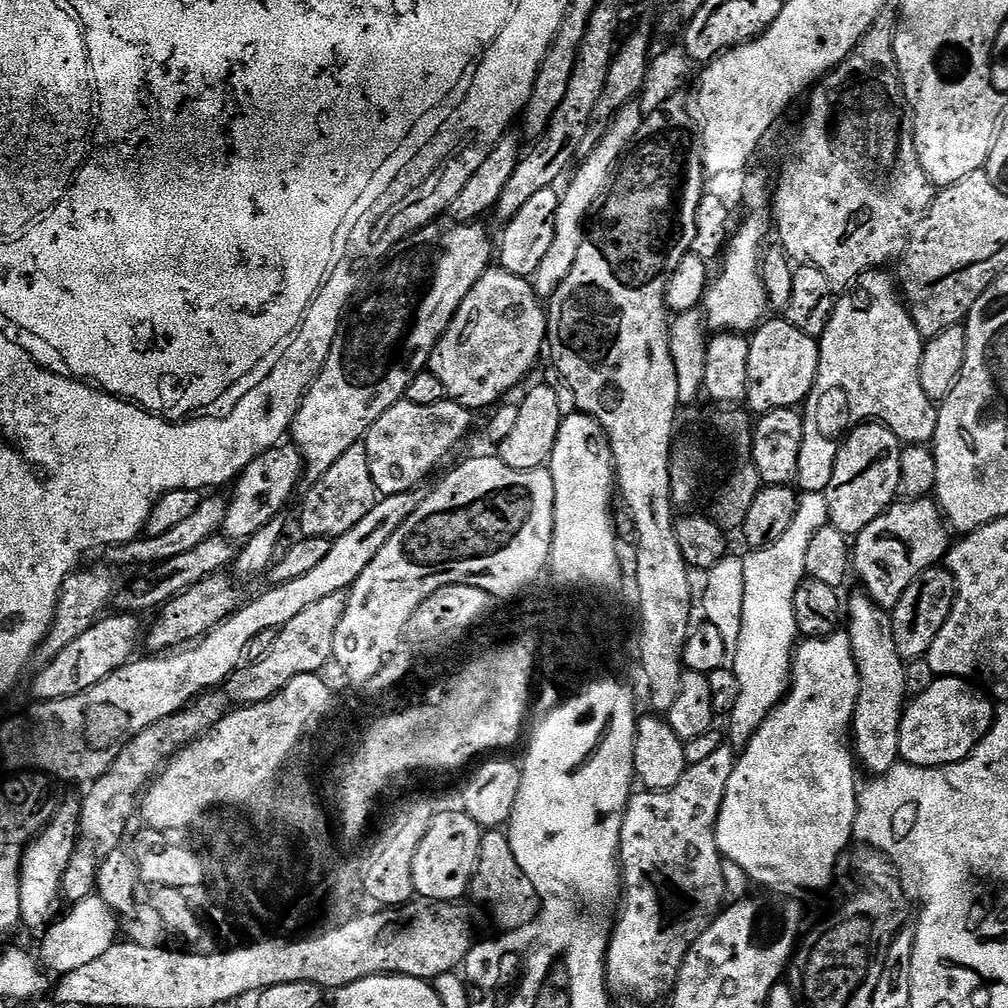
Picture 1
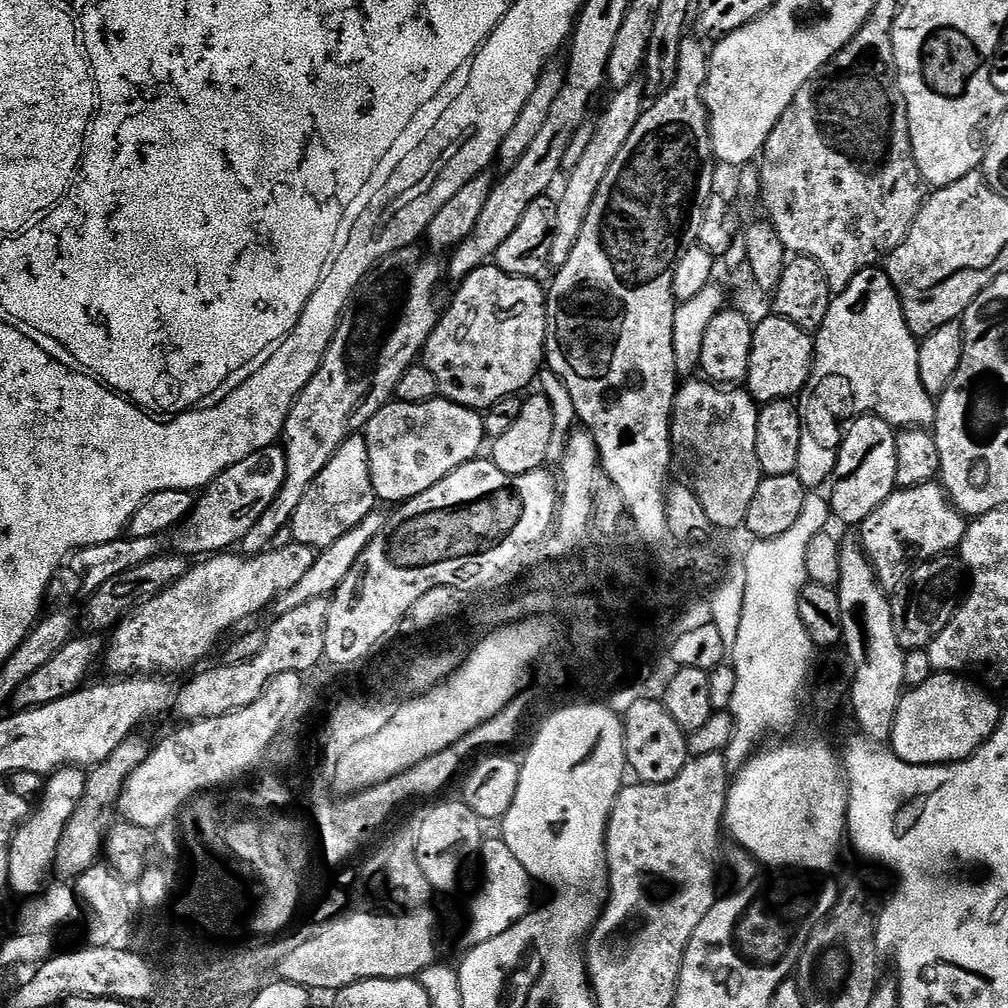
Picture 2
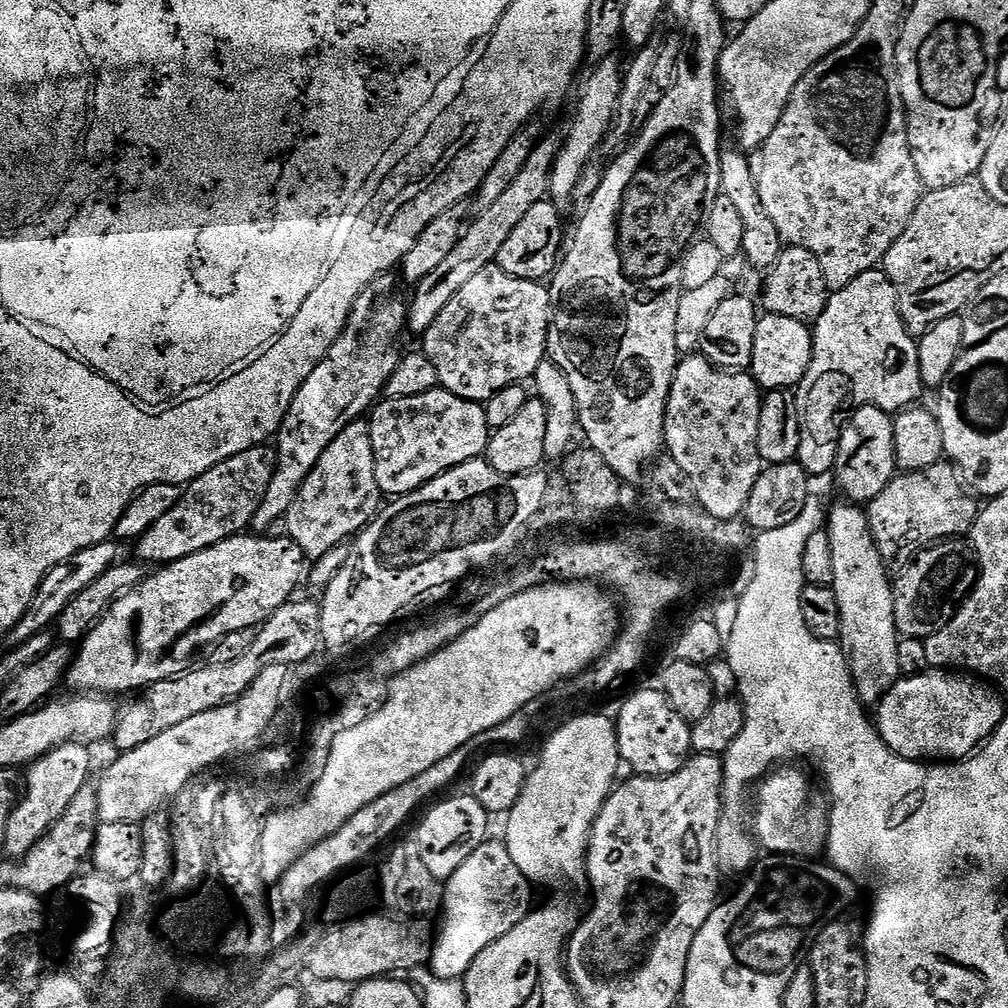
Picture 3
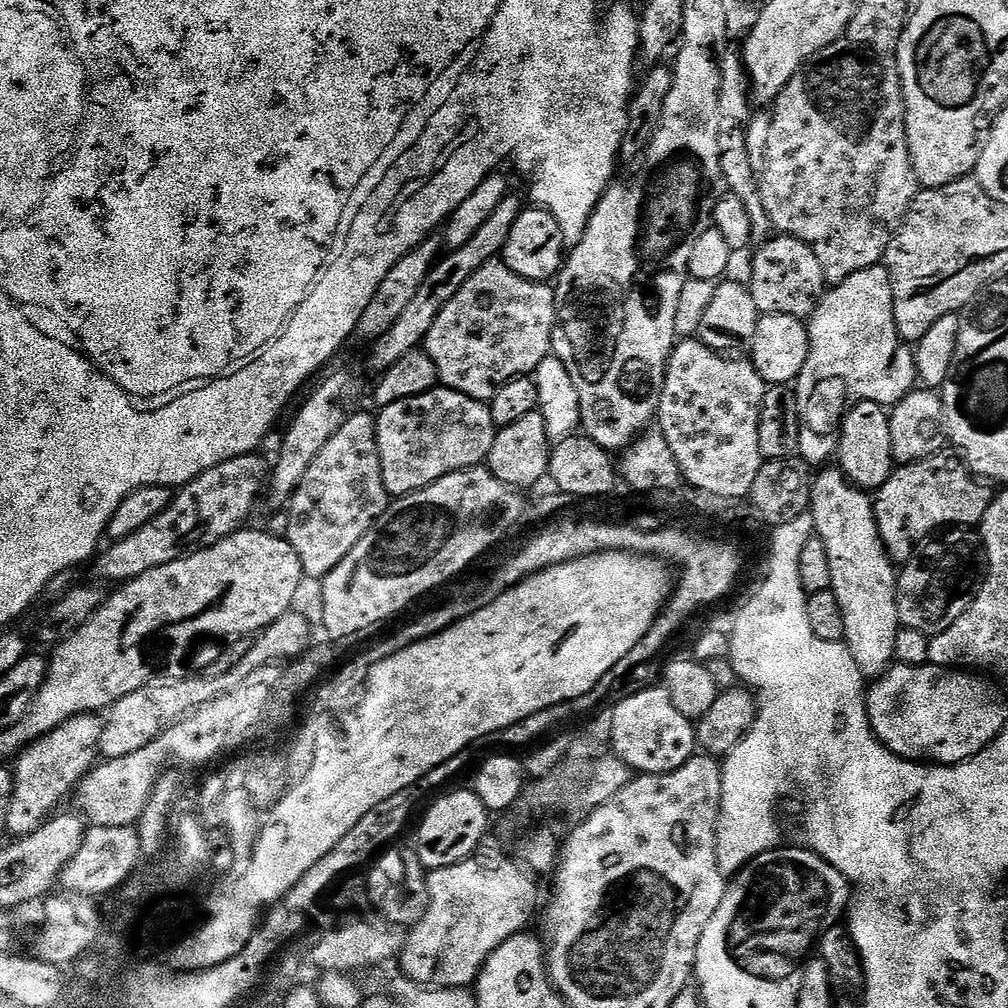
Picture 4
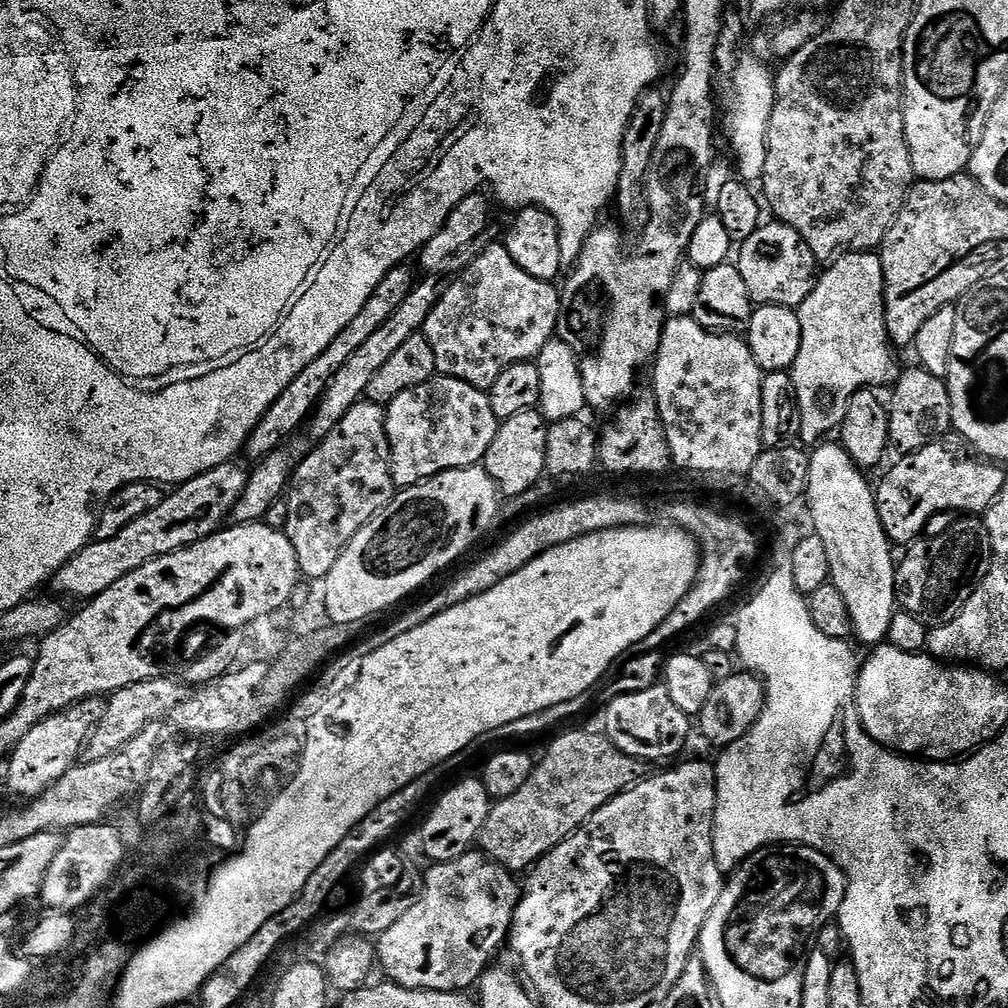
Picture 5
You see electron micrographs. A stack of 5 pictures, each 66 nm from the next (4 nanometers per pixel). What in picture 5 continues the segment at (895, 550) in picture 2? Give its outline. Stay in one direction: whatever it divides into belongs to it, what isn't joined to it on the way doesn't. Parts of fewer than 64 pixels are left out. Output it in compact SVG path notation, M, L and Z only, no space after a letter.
M937 442L917 452L901 455L899 457L900 461L881 478L880 485L878 483L875 485L878 518L882 518L882 526L893 545L907 546L913 543L923 533L920 531L939 512L983 514L988 511L988 507L998 498L1002 486L1006 483L1005 469L999 463L985 462L983 459L977 458L975 455L970 454L967 447L961 446L959 443L956 443L957 445L948 443Z

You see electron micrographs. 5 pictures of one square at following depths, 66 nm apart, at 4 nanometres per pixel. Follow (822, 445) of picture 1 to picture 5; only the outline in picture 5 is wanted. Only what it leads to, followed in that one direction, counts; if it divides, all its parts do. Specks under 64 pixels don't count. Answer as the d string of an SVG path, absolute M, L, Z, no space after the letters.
M875 251L870 252L850 252L841 254L827 265L828 268L819 273L816 281L816 288L810 294L810 298L806 298L806 302L802 302L798 309L800 321L802 322L802 346L798 350L798 358L793 362L790 375L794 382L794 390L798 394L798 406L800 407L800 435L799 439L805 445L815 446L825 439L827 432L835 433L839 429L840 423L846 418L846 406L850 402L850 398L854 394L865 390L880 390L880 387L891 386L895 384L896 377L900 375L901 365L896 365L896 360L892 357L894 353L893 345L888 338L886 330L886 318L884 317L884 271L882 270L882 262L879 255Z

